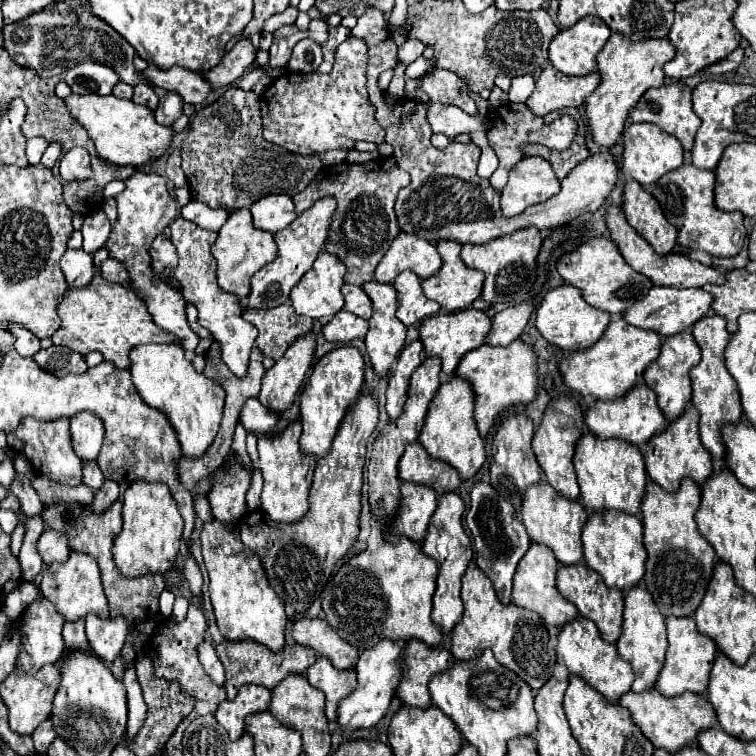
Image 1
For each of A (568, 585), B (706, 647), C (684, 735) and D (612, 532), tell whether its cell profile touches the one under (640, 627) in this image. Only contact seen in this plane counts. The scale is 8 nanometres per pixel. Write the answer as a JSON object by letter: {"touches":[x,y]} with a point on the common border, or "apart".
{"A":{"touches":[621,618]},"B":{"touches":[665,651]},"C":{"touches":[640,690]},"D":{"touches":[632,586]}}

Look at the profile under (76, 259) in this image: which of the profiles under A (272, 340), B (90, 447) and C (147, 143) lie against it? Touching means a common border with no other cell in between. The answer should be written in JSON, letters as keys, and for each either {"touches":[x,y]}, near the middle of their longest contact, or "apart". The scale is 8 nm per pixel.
{"A":"apart","B":"apart","C":"apart"}

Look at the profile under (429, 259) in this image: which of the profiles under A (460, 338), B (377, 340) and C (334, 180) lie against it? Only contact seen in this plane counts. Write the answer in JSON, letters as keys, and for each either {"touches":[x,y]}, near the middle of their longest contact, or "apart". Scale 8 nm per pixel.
{"A":"apart","B":{"touches":[382,282]},"C":{"touches":[383,254]}}

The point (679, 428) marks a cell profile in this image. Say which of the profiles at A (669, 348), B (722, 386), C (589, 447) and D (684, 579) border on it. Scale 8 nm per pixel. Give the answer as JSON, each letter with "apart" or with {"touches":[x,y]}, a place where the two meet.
{"A":{"touches":[681,413]},"B":{"touches":[698,431]},"C":{"touches":[644,466]},"D":{"touches":[677,487]}}

